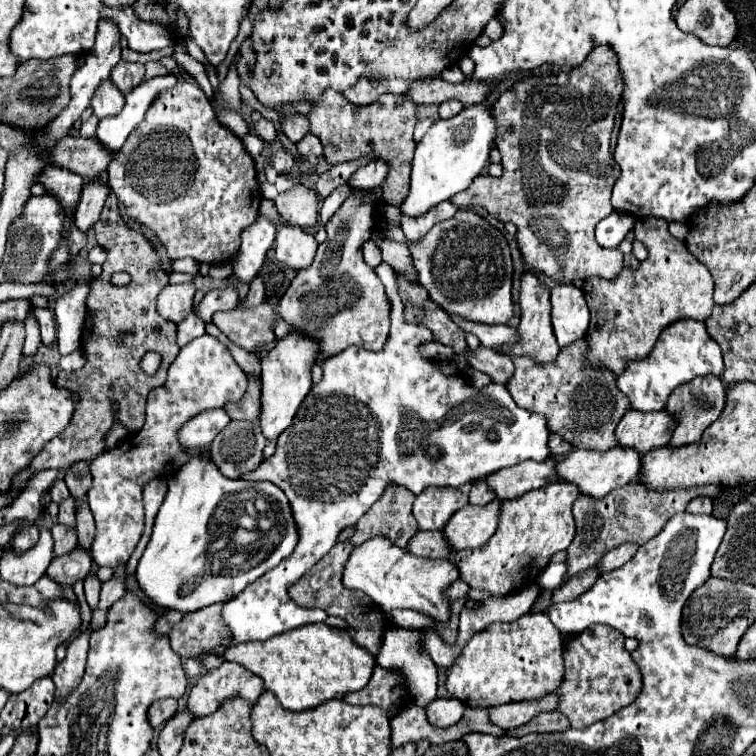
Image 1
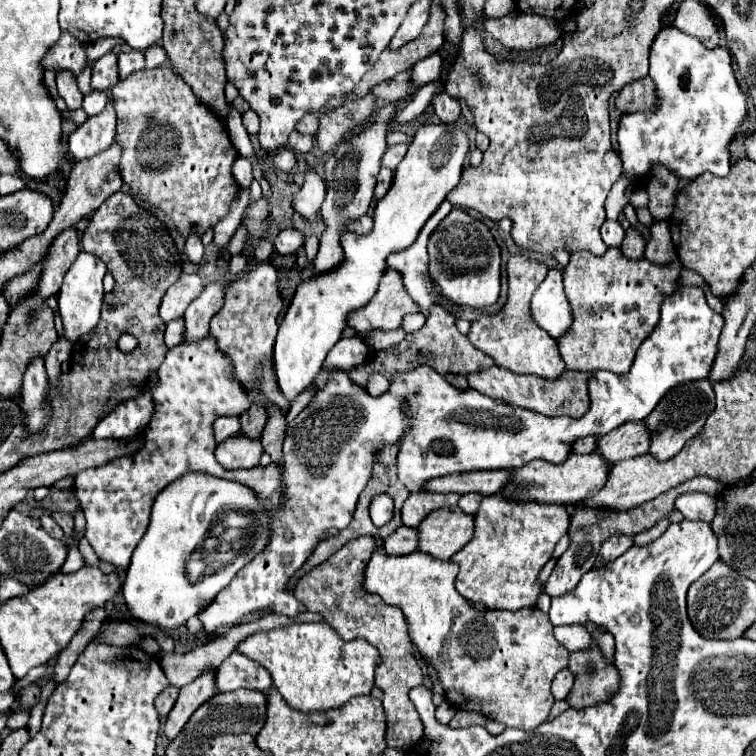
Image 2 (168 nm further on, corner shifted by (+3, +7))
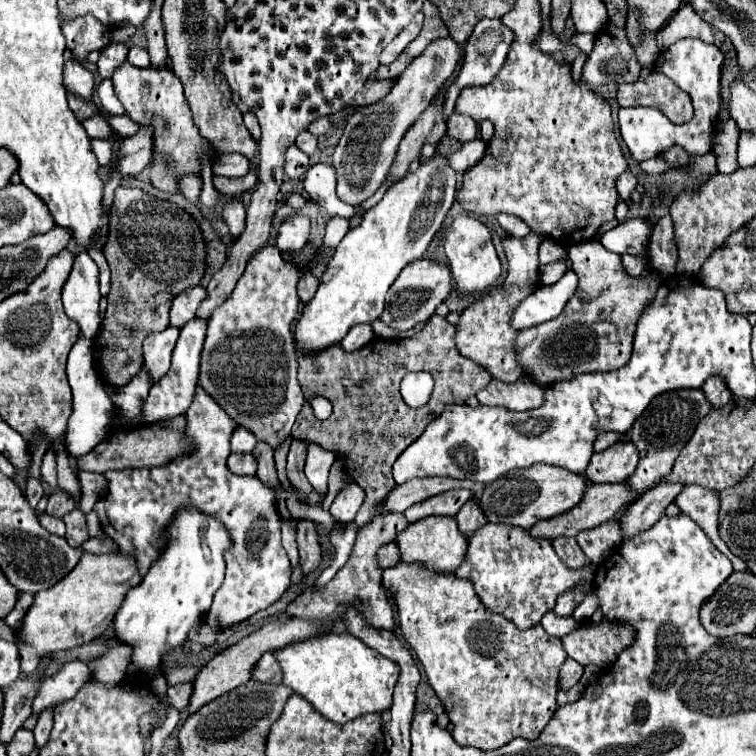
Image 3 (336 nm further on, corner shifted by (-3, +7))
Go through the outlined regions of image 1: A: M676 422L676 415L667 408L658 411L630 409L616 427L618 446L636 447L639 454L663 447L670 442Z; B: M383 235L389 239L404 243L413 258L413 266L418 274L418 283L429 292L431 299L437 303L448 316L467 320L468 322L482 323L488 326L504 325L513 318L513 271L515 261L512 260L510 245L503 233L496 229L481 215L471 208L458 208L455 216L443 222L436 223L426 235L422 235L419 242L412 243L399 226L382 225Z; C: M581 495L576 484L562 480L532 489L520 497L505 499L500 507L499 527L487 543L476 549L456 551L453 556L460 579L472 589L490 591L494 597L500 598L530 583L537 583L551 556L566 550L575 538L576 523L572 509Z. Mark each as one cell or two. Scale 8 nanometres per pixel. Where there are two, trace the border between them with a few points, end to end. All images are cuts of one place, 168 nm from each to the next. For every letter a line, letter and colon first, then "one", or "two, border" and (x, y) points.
A: one
B: one
C: one

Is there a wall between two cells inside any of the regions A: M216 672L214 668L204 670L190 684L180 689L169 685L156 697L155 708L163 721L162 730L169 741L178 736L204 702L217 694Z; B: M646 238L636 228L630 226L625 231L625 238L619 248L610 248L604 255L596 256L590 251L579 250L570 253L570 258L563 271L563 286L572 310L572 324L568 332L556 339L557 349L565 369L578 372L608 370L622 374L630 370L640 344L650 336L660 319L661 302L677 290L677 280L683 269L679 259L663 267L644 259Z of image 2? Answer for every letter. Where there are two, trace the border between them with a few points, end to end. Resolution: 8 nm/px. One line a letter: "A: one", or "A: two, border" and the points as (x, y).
A: two, border (179, 689), (171, 710), (162, 720)
B: two, border (619, 248), (630, 259), (643, 259)

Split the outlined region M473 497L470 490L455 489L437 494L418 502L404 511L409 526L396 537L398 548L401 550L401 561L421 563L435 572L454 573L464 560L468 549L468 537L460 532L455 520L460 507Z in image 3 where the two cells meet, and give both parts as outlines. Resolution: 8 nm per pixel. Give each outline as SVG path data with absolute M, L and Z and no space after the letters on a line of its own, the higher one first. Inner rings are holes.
M465 489L443 492L410 506L403 512L404 517L406 517L406 521L409 524L417 523L429 516L455 517L460 507L466 501L470 501L472 497L472 492Z
M429 516L414 524L409 524L406 530L396 537L398 548L401 550L401 561L421 563L435 572L454 573L464 560L468 549L468 537L460 532L455 517Z

